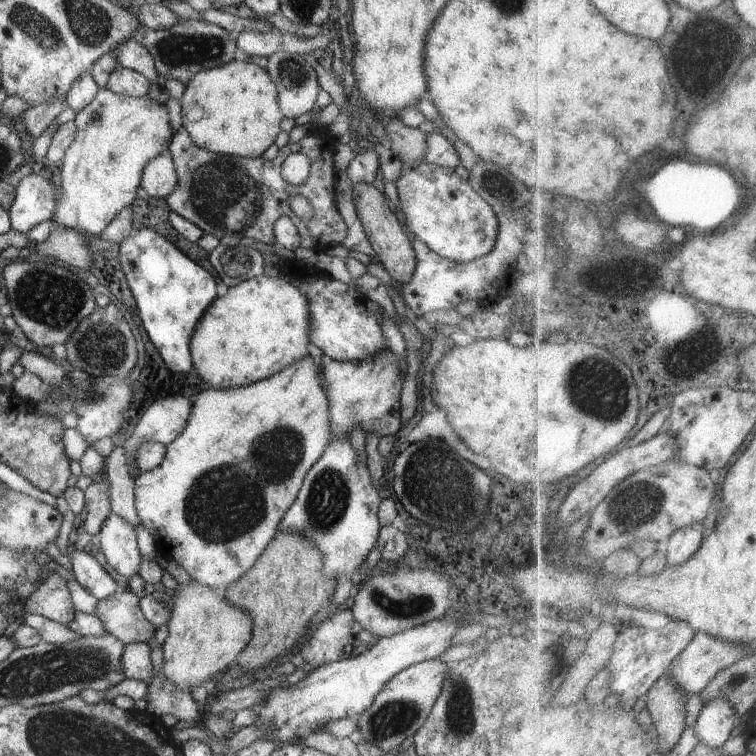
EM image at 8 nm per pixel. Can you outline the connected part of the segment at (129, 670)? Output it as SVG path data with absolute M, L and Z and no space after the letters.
M128 644L123 648L121 664L124 675L134 680L142 680L146 684L150 684L150 680L154 678L154 668L151 660L151 647L149 644Z

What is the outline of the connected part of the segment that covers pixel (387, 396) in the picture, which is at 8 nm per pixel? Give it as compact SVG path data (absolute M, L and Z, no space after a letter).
M386 350L386 352L378 352L372 360L368 358L368 360L362 360L362 362L340 362L338 360L332 360L330 364L326 367L324 366L323 370L321 370L321 374L324 377L324 382L322 379L322 386L324 386L324 394L326 394L326 402L328 402L328 424L330 424L330 436L328 436L328 444L326 444L326 448L330 446L330 444L334 444L334 442L338 442L338 440L342 440L342 438L350 438L352 435L351 432L356 429L356 427L360 427L362 431L365 432L366 436L369 433L376 433L378 438L383 438L384 436L392 436L395 437L400 430L400 395L402 390L402 384L405 382L405 378L407 377L407 373L402 370L402 366L400 366L400 362L398 362L398 358L394 356L394 352L392 350Z

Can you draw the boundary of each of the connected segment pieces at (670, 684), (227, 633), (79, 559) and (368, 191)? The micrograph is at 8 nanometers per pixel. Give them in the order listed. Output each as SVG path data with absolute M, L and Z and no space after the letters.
M665 675L645 698L658 731L656 744L660 746L662 754L670 754L688 726L690 695Z
M194 579L184 586L178 585L173 599L168 638L162 645L164 676L178 686L178 690L192 691L204 682L212 686L212 680L232 668L250 642L252 618L246 610L230 604L223 593Z
M72 541L69 544L68 555L70 562L72 562L72 570L76 580L98 601L110 598L112 594L120 591L117 583L97 560L90 556L88 552L75 549Z
M370 181L354 184L352 189L354 190L354 200L356 200L356 215L360 218L368 243L380 258L380 264L388 271L390 277L400 286L404 286L410 280L410 276L416 274L416 262L418 262L411 237L408 237L408 234L404 232L404 224L386 204L384 194L378 188L374 188Z

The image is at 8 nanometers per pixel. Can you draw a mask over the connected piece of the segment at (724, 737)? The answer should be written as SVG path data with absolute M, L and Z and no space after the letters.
M716 698L704 706L699 720L695 725L695 732L700 742L721 749L730 738L734 728L738 726L739 716L736 708L724 698Z

